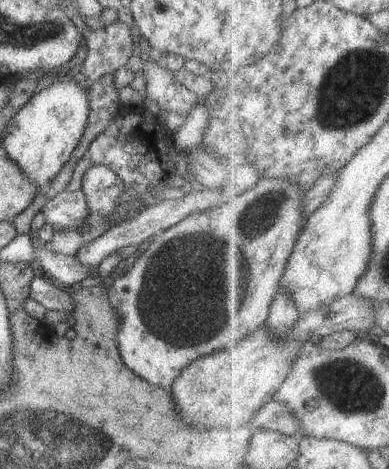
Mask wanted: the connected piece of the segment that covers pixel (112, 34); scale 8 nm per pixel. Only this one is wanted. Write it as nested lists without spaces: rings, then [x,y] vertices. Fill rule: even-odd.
[[[117,21],[98,31],[84,27],[82,33],[88,55],[80,72],[90,80],[101,79],[108,73],[113,75],[133,56],[135,43],[130,26]]]

